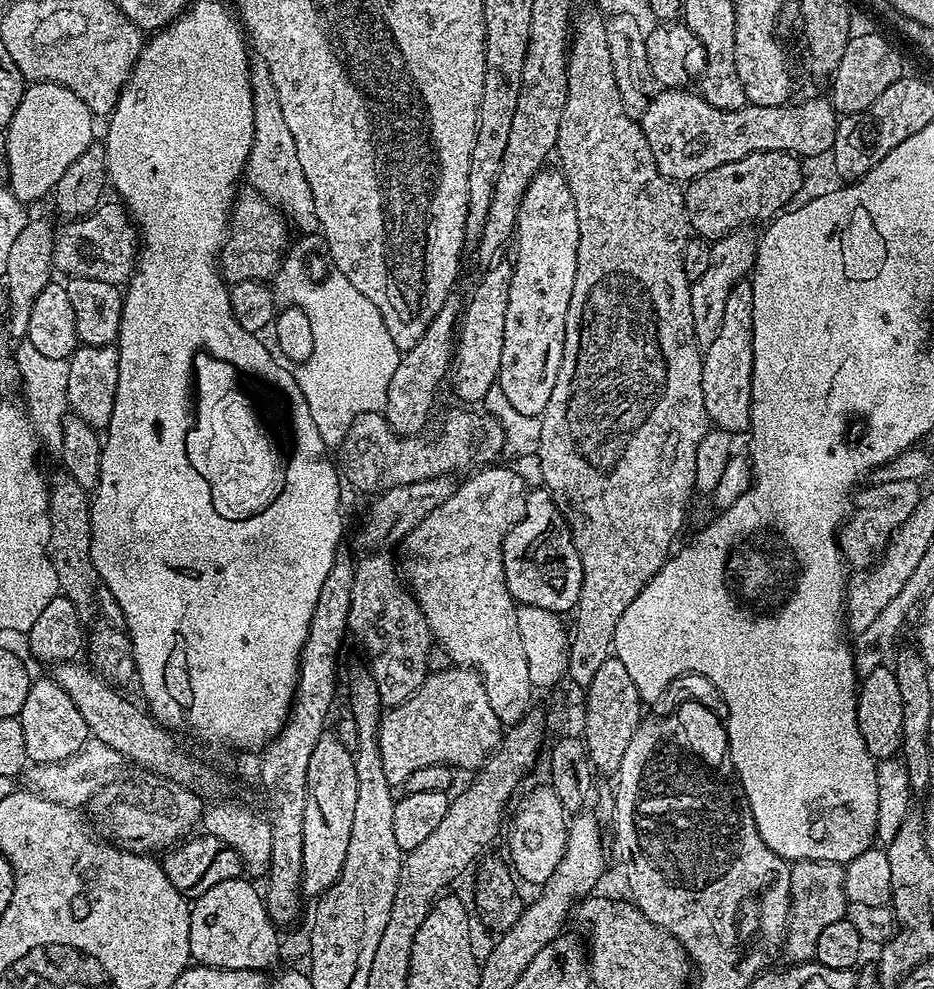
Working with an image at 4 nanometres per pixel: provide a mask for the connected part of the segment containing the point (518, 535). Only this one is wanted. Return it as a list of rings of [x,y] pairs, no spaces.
[[[543,486],[533,487],[526,498],[526,514],[503,542],[506,586],[517,605],[538,606],[557,614],[571,613],[582,590],[582,562],[563,514]]]

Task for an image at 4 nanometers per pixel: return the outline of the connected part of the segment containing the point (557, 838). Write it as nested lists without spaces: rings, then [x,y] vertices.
[[[550,786],[538,788],[531,792],[530,798],[526,799],[518,808],[514,816],[514,828],[508,840],[510,848],[510,858],[508,857],[511,869],[515,875],[524,883],[536,884],[542,886],[553,876],[567,844],[567,825],[568,816],[564,811],[561,802],[558,801],[558,796],[554,794]]]

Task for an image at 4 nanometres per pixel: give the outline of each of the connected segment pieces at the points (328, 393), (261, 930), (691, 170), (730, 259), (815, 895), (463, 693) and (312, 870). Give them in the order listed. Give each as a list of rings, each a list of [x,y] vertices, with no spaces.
[[[289,251],[274,277],[274,291],[277,305],[301,308],[310,318],[314,346],[310,358],[295,369],[294,375],[322,442],[339,446],[358,414],[384,411],[386,390],[390,390],[390,378],[398,370],[402,353],[394,346],[378,306],[361,294],[350,278],[335,270],[329,273],[325,280],[311,280],[303,254]]]
[[[244,878],[220,881],[195,898],[190,914],[190,954],[195,963],[211,968],[246,970],[259,966],[268,969],[277,962],[280,944],[272,940],[274,923],[268,905],[261,889],[259,892],[247,882],[252,883]]]
[[[664,88],[652,97],[650,106],[646,106],[642,117],[642,127],[646,142],[654,154],[654,162],[663,176],[677,182],[696,180],[702,174],[722,166],[726,162],[738,162],[746,154],[755,152],[790,152],[797,157],[820,156],[831,153],[836,137],[838,113],[831,99],[808,100],[805,104],[793,103],[791,106],[758,106],[747,103],[738,110],[718,110],[710,106],[704,97],[692,90]]]
[[[751,227],[735,228],[730,234],[720,237],[711,245],[712,253],[710,254],[710,266],[702,278],[691,281],[692,289],[690,290],[690,314],[694,314],[694,334],[696,343],[706,346],[718,338],[718,326],[722,326],[722,314],[726,311],[726,298],[730,295],[730,290],[739,280],[745,279],[756,266],[756,246],[758,243],[757,233],[751,232]]]
[[[801,860],[791,865],[791,910],[785,932],[784,952],[793,963],[807,963],[815,955],[818,937],[831,923],[847,915],[847,896],[844,888],[845,867],[824,860]]]
[[[449,666],[433,671],[424,679],[420,689],[406,702],[389,708],[380,717],[380,749],[382,767],[393,786],[404,786],[411,775],[422,767],[447,764],[453,769],[475,770],[488,759],[502,739],[500,719],[490,710],[490,698],[486,698],[486,686],[474,668]]]
[[[326,734],[318,742],[318,746],[314,746],[314,754],[310,757],[310,766],[307,767],[306,775],[306,810],[305,821],[303,823],[302,845],[301,889],[305,897],[312,896],[311,898],[319,898],[323,896],[326,890],[330,890],[330,886],[334,886],[338,882],[338,874],[342,874],[342,862],[346,862],[346,849],[350,847],[350,830],[354,826],[354,806],[358,799],[358,778],[354,774],[354,758],[352,754],[353,751],[347,749],[335,734]]]

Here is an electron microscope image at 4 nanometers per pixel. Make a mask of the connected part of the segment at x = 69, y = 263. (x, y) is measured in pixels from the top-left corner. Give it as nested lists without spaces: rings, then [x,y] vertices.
[[[101,203],[87,216],[73,219],[69,228],[55,233],[52,262],[57,273],[65,272],[68,278],[94,278],[98,282],[127,285],[138,259],[138,228],[123,203],[115,203]]]

